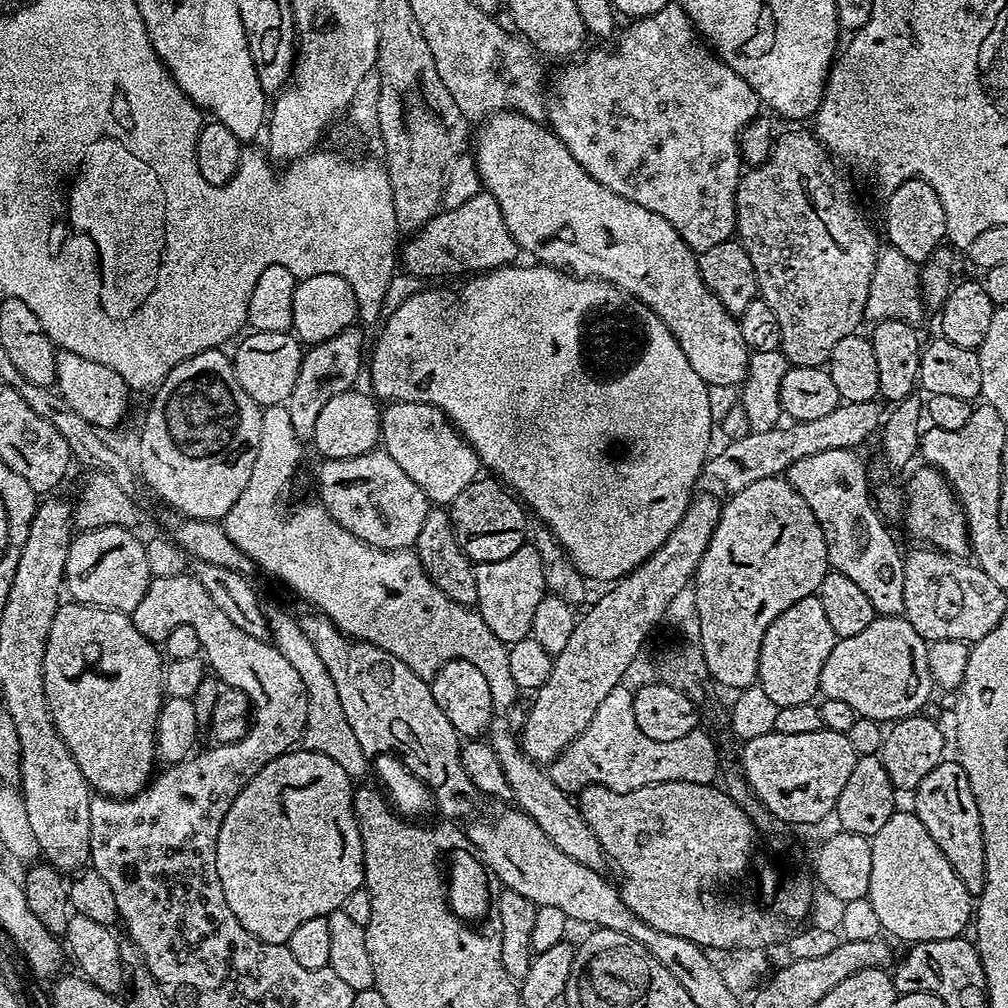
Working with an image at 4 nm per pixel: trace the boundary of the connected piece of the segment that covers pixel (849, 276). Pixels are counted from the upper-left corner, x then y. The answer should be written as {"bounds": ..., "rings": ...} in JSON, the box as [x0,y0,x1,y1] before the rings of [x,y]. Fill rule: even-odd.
{"bounds":[736,131,882,368],"rings":[[[811,131],[788,132],[785,136],[777,135],[772,145],[772,152],[765,161],[758,165],[749,167],[741,175],[740,184],[736,187],[736,231],[741,246],[750,254],[750,262],[754,262],[754,274],[758,278],[760,287],[759,299],[766,301],[770,310],[774,310],[774,318],[778,318],[778,326],[782,330],[779,351],[789,361],[789,365],[797,368],[819,368],[827,365],[828,355],[842,342],[842,338],[853,335],[860,323],[866,320],[867,295],[870,294],[871,276],[874,274],[876,258],[882,247],[881,241],[876,241],[876,232],[872,224],[860,213],[852,192],[848,189],[846,181],[840,177],[836,169],[837,161],[833,159],[827,148]]]}

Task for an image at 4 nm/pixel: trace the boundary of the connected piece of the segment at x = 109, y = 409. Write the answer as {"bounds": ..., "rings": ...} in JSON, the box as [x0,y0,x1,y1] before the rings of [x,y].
{"bounds":[55,351,130,428],"rings":[[[57,351],[55,387],[70,410],[82,414],[82,418],[86,418],[86,422],[95,428],[116,428],[128,412],[130,389],[122,374],[110,370],[110,366],[102,366],[102,362],[90,362],[90,358],[82,358],[73,352]]]}

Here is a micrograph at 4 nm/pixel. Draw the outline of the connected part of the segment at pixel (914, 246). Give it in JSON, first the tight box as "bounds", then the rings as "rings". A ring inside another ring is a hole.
{"bounds":[884,180,948,262],"rings":[[[907,180],[887,193],[888,205],[884,208],[884,228],[888,231],[887,243],[906,258],[923,262],[945,243],[948,236],[948,215],[934,194],[934,186],[925,180]]]}

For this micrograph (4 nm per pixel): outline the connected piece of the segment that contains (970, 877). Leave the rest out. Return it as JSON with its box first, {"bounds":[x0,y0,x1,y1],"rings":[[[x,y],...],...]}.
{"bounds":[914,759,986,894],"rings":[[[945,759],[938,766],[934,766],[934,770],[930,770],[930,774],[926,774],[926,778],[922,778],[922,782],[914,790],[915,796],[914,811],[922,822],[922,826],[926,826],[930,838],[934,838],[934,842],[938,842],[938,850],[942,850],[942,854],[946,854],[946,862],[950,862],[954,874],[958,878],[962,878],[966,890],[973,894],[979,894],[984,889],[986,850],[982,842],[982,822],[978,818],[978,802],[974,802],[974,790],[970,790],[970,778],[966,778],[966,770],[955,759]]]}

